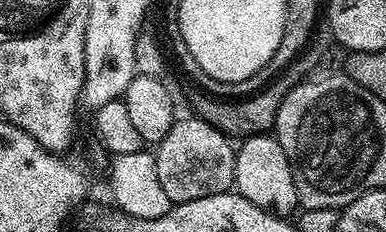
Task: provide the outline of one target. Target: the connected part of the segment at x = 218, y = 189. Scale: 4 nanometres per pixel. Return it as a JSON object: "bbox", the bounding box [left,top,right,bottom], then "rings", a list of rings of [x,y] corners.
{"bbox":[153,114,236,205],"rings":[[[194,114],[176,119],[175,125],[165,134],[165,138],[154,149],[153,155],[156,162],[158,181],[165,190],[166,197],[172,205],[184,204],[185,202],[197,202],[197,198],[209,198],[213,194],[230,192],[235,187],[235,153],[236,145],[221,130],[209,126],[209,122],[200,120]]]}

